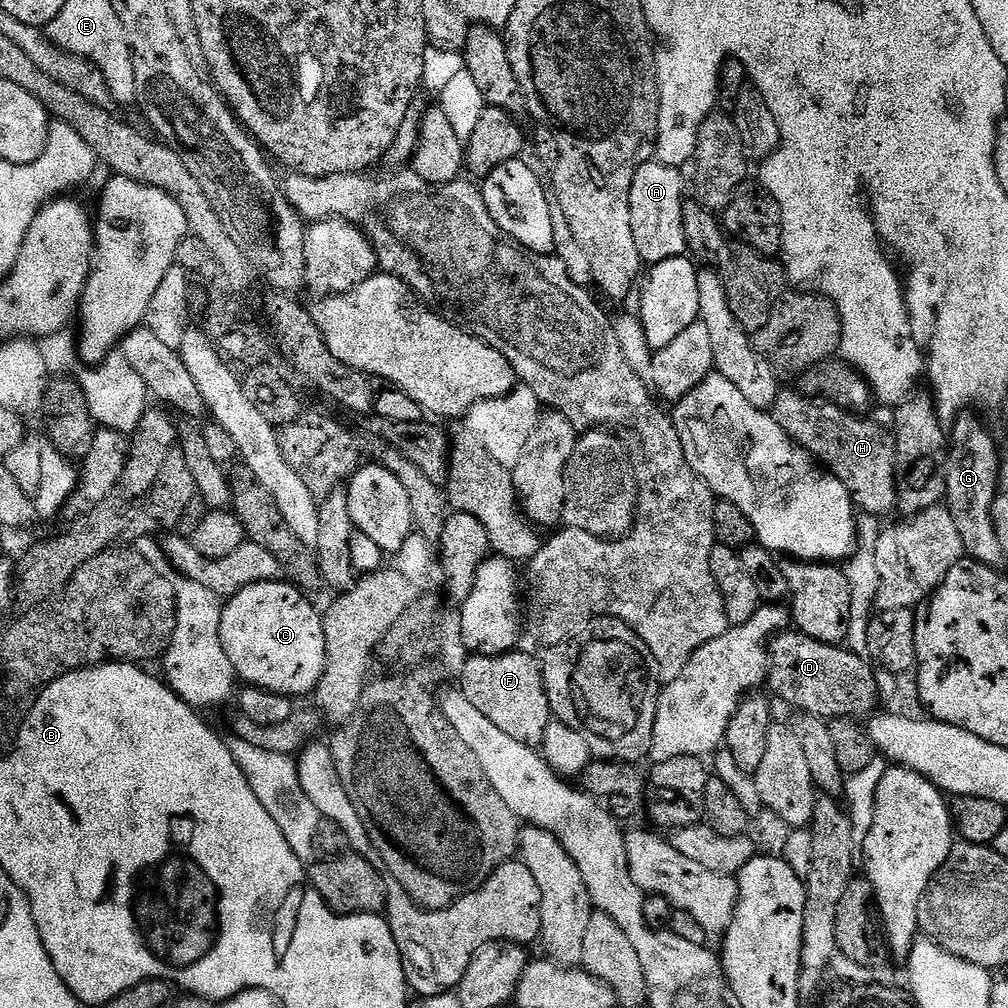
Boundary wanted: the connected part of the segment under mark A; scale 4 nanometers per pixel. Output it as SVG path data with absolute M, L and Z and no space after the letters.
M644 162L636 169L630 186L630 226L634 230L634 246L638 246L638 254L645 265L666 262L688 252L686 232L682 226L685 203L680 168L671 168L659 162Z

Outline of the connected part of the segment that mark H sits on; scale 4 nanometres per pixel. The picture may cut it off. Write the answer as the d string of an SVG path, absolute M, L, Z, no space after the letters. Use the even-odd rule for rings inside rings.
M782 390L776 395L770 409L772 415L782 426L785 434L792 439L797 448L804 449L817 465L823 466L850 494L853 505L861 513L884 518L888 511L896 508L896 462L894 459L894 440L872 421L872 418L856 416L852 412L843 412L833 404L822 404L819 400L808 400L795 390Z

